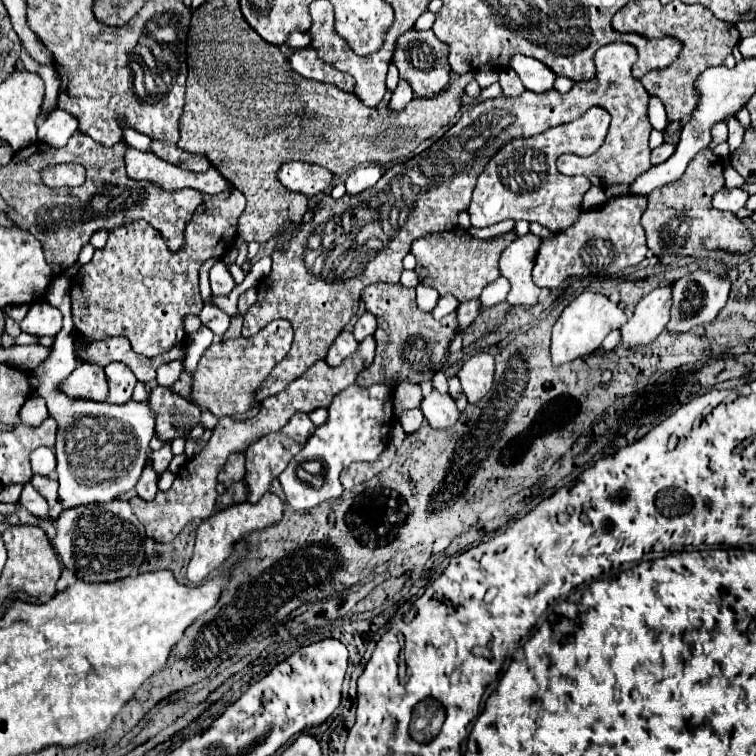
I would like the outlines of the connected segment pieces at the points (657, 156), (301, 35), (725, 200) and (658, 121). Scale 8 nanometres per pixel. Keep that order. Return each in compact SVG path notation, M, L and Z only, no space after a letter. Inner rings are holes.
M664 142L664 144L662 144L662 146L658 146L656 150L652 150L652 164L656 166L656 164L666 162L666 160L674 154L674 150L676 150L676 146L672 146L672 144Z
M295 31L289 35L286 44L293 49L302 49L310 45L310 40L308 33Z
M724 188L722 192L718 192L718 196L714 196L714 208L736 214L740 208L746 206L746 200L748 200L748 194L744 190L740 190L740 188L734 188L734 190Z
M650 96L648 116L650 116L650 124L654 126L654 130L664 132L664 128L668 126L668 118L666 118L666 112L664 112L664 104L656 96Z

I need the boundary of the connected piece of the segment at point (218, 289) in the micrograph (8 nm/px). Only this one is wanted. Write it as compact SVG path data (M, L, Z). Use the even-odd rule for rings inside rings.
M216 262L210 270L210 288L214 296L220 294L230 294L234 288L234 278L224 262Z

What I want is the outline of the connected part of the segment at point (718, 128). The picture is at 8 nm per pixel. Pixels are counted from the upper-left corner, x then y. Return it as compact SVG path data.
M716 124L716 126L714 126L714 132L712 132L712 141L708 147L712 150L717 145L722 144L722 142L726 142L726 136L728 136L726 124Z

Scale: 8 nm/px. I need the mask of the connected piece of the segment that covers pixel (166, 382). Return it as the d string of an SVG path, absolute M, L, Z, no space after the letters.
M180 360L168 362L168 364L164 364L164 366L160 366L160 368L158 368L156 382L158 382L160 386L170 388L170 386L180 378L180 372L182 372L182 362L180 362Z

